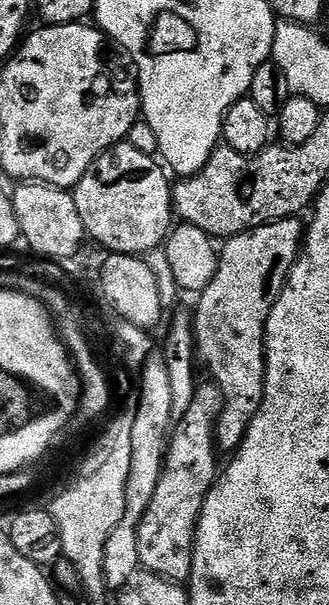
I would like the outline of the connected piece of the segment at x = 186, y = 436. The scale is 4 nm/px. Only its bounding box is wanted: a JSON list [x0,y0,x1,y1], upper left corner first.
[138,383,225,583]

